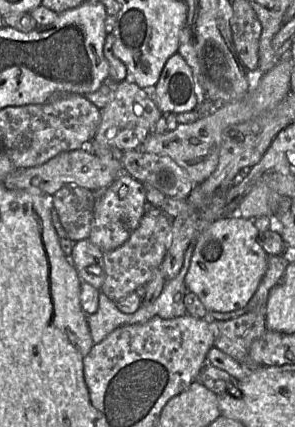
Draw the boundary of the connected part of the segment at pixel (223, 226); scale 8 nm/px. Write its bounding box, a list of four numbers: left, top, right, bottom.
[185,215,268,312]

